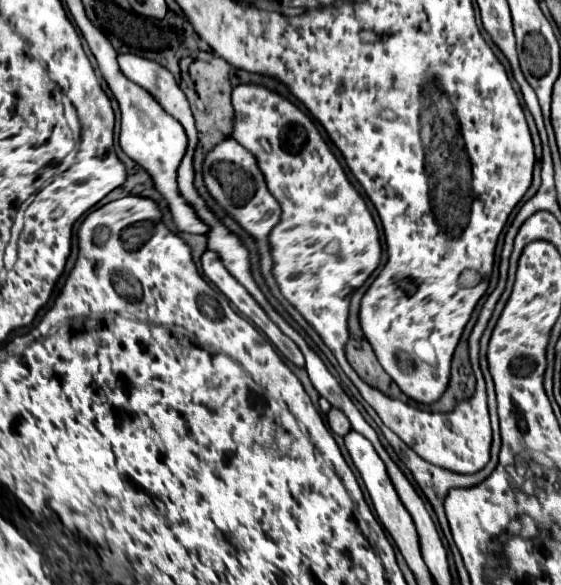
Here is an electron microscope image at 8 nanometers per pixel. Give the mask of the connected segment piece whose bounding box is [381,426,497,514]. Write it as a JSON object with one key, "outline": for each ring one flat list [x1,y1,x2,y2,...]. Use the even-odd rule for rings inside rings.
{"outline":[[381,426,383,436,387,438,387,442,393,446,395,454,401,458,401,462,411,470,415,482,419,484,421,492,427,496,427,500,431,502,435,514,445,514,443,512,443,502,445,496,449,494,449,490,453,488,471,488,477,486,479,482,483,482,497,466,497,450,493,450,489,464,479,472,479,474,471,474,471,476,463,476,463,474,453,474,445,468,433,466,429,462,425,462,423,458,419,458,413,450,409,450,409,446,405,446,405,442,401,442,401,438,391,432,387,426]]}

